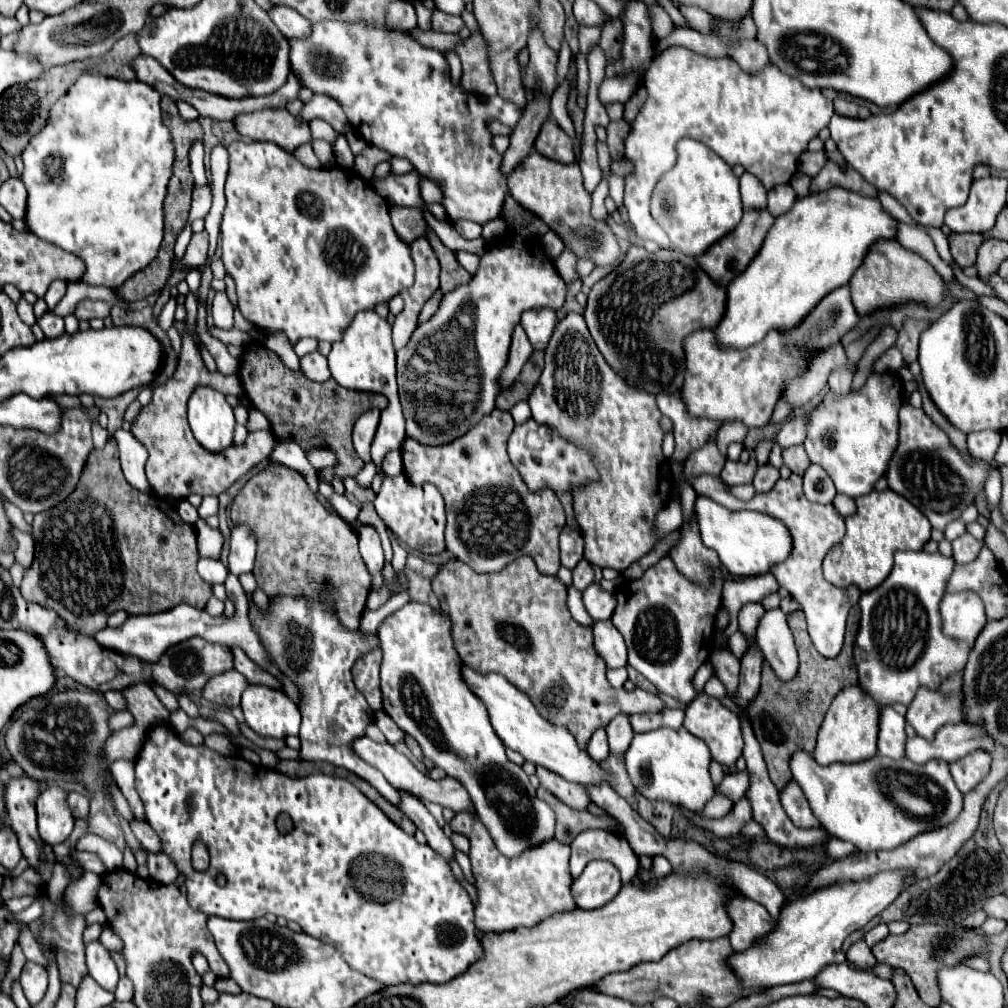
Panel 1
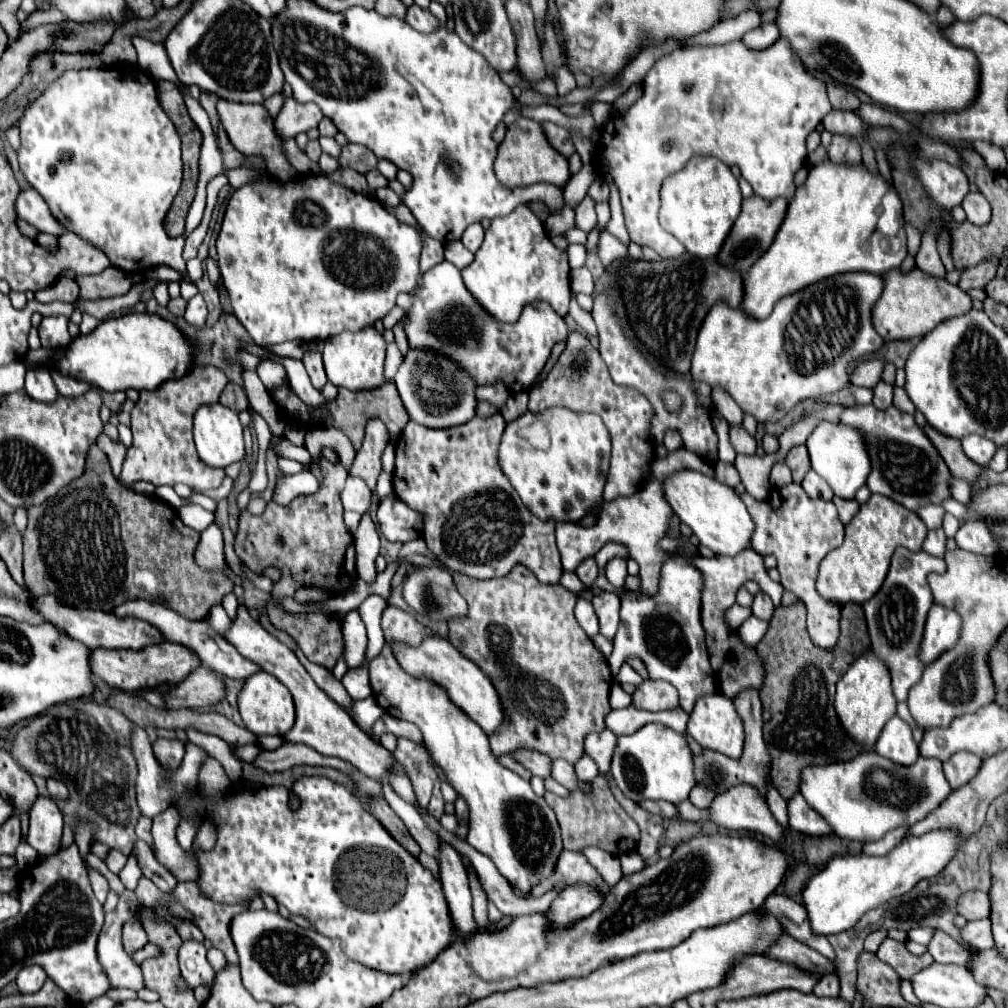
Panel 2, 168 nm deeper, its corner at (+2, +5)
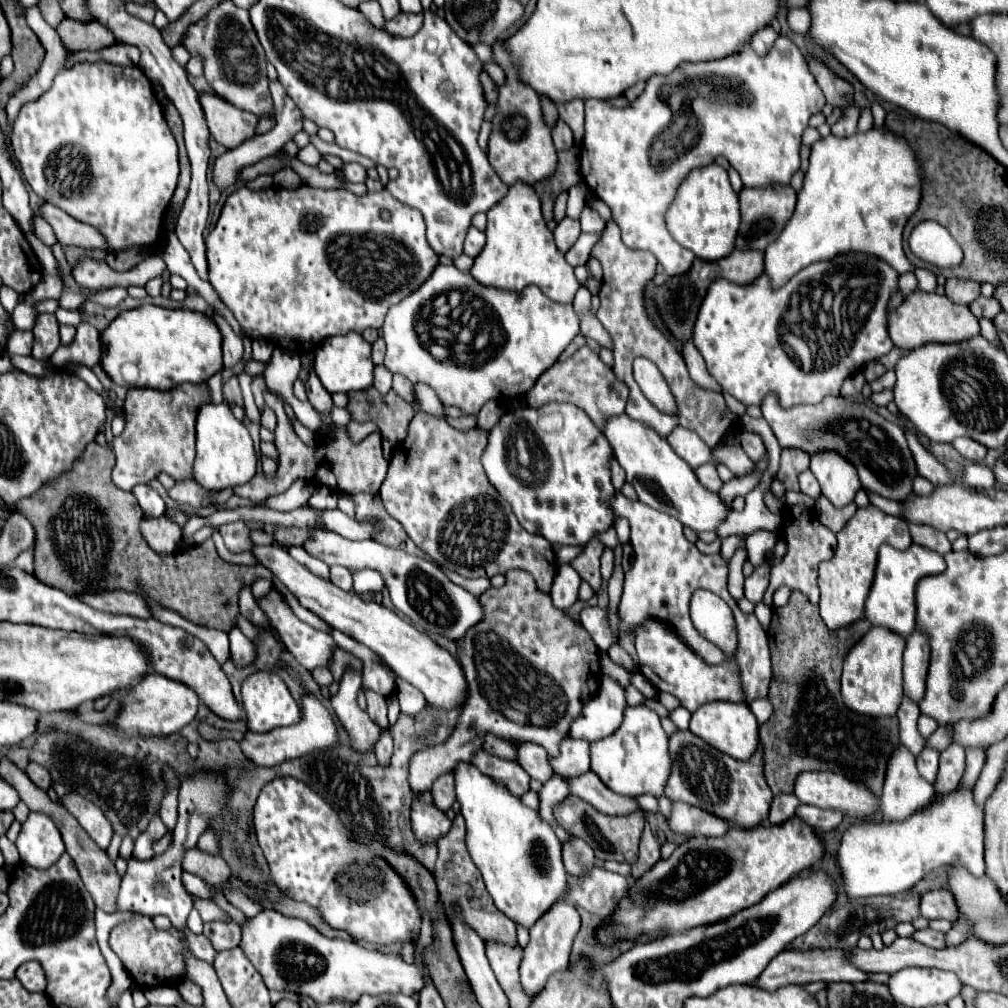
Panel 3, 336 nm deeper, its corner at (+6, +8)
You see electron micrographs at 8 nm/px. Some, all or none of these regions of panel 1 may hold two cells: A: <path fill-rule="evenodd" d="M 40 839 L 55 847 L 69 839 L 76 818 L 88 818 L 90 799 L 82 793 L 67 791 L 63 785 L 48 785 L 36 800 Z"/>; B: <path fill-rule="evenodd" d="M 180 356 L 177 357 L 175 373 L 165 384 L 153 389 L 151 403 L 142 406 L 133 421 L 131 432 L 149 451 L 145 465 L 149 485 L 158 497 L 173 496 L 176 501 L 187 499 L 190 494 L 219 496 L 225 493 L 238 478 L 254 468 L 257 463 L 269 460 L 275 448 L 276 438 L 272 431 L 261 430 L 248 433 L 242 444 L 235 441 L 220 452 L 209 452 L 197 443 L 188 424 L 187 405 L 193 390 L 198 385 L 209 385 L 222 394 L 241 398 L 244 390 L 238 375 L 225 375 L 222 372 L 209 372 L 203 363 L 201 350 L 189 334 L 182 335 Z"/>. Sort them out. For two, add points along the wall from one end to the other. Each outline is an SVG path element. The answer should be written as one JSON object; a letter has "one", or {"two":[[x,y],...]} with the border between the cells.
{"A":{"two":[[68,791],[66,801],[75,818]]},"B":"one"}

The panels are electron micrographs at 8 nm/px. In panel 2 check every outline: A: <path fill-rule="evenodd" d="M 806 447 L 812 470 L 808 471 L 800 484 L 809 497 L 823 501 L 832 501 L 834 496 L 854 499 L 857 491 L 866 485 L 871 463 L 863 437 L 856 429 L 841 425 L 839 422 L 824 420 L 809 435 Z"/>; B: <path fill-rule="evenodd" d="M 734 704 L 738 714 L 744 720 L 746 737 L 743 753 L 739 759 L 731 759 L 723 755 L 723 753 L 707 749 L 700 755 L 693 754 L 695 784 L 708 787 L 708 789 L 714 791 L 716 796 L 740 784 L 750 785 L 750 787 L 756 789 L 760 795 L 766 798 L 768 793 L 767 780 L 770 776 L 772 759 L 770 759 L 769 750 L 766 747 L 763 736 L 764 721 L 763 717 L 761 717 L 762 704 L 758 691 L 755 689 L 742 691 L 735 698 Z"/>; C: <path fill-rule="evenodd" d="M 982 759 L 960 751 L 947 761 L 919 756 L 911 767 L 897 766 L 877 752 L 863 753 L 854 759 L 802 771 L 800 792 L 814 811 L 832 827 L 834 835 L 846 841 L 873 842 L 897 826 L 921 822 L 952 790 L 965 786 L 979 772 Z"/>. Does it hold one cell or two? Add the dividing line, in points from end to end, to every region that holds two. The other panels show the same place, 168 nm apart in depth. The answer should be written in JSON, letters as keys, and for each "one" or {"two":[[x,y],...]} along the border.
{"A":{"two":[[811,470],[814,470],[827,483],[834,495]]},"B":"one","C":{"two":[[943,762],[943,774],[951,790]]}}

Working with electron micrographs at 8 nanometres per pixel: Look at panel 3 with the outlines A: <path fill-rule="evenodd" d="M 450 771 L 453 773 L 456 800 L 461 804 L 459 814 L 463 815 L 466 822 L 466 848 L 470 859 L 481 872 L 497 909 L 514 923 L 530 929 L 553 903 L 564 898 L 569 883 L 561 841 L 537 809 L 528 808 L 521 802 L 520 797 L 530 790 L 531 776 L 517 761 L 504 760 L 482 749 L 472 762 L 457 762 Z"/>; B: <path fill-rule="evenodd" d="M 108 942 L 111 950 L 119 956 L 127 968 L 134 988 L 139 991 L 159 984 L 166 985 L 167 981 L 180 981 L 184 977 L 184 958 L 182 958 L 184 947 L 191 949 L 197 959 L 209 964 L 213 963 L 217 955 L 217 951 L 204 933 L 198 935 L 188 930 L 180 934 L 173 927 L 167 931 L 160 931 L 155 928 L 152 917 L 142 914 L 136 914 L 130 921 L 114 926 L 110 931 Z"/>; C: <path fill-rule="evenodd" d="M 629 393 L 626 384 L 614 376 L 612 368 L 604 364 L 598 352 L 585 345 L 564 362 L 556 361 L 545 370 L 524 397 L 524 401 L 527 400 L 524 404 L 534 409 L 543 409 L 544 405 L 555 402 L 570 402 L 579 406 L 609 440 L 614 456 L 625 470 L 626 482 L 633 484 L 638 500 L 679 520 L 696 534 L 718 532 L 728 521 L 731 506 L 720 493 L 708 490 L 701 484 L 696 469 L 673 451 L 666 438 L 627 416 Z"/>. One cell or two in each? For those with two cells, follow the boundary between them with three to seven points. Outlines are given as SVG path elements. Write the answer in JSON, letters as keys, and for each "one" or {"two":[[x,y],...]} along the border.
{"A":{"two":[[471,763],[481,771],[501,781],[519,797]]},"B":"one","C":{"two":[[625,413],[613,415],[605,423],[602,430]]}}

